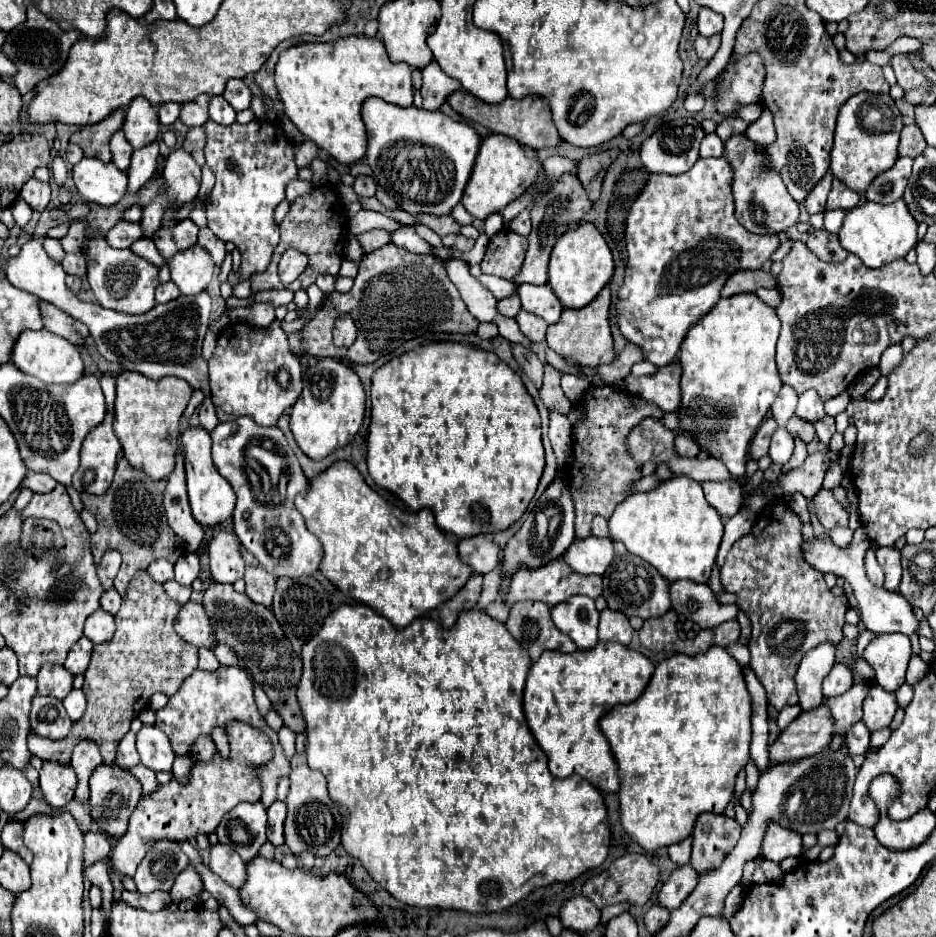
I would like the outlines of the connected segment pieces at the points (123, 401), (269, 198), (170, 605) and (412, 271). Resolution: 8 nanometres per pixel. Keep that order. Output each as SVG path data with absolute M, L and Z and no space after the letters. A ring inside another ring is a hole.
M123 372L117 376L117 420L113 428L123 446L123 454L133 468L143 470L153 480L163 480L173 472L179 448L179 420L191 394L193 388L181 378L149 380L137 372Z
M265 118L249 124L235 122L231 126L219 126L209 120L205 132L205 158L217 176L215 188L205 204L207 226L219 240L233 242L241 252L239 272L229 274L229 284L235 286L241 280L249 280L251 274L263 272L279 242L279 226L275 224L273 212L285 200L287 182L297 178L293 144L277 124Z
M139 570L129 582L127 592L119 612L115 614L117 630L111 642L97 644L93 648L91 664L85 672L83 692L87 698L85 716L77 720L71 728L71 734L65 740L49 740L37 734L29 734L29 750L39 756L43 762L69 764L71 752L79 740L95 740L103 762L115 764L115 752L119 740L129 732L131 722L149 706L153 694L163 692L173 696L181 682L197 668L197 648L181 640L173 628L181 604L171 600L163 590L163 584L157 584L145 570Z
M387 244L363 256L355 286L347 294L333 292L323 300L315 318L303 326L303 346L307 354L319 358L335 358L349 364L369 364L379 360L381 354L393 352L403 342L425 332L473 334L477 324L479 320L467 310L457 286L449 280L445 266L437 258ZM343 314L351 316L359 328L359 336L349 348L335 346L331 338L333 324Z

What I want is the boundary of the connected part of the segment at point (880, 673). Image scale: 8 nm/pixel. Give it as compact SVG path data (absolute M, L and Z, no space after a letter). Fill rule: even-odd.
M879 634L865 648L865 662L875 670L875 680L887 692L897 692L905 682L907 664L911 658L909 636Z

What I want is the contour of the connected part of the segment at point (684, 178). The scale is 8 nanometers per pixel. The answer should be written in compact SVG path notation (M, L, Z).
M723 156L699 158L697 164L681 176L651 174L627 214L625 242L629 260L625 280L617 292L617 326L623 338L629 344L639 346L643 358L657 366L673 362L689 328L719 302L719 292L733 272L743 268L761 268L761 264L769 260L771 252L779 246L777 234L759 236L739 224L733 212L731 180L733 172Z

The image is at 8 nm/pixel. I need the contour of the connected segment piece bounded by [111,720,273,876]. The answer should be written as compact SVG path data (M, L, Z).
M231 720L229 728L229 758L223 758L219 752L207 762L195 762L189 770L187 784L181 784L175 776L157 788L157 792L143 796L129 820L129 830L113 848L111 866L123 876L133 876L137 864L143 860L145 852L153 846L153 840L191 840L197 834L209 836L215 832L221 818L235 808L239 802L259 802L261 800L261 782L257 770L269 764L273 758L271 740L249 724L239 724Z

